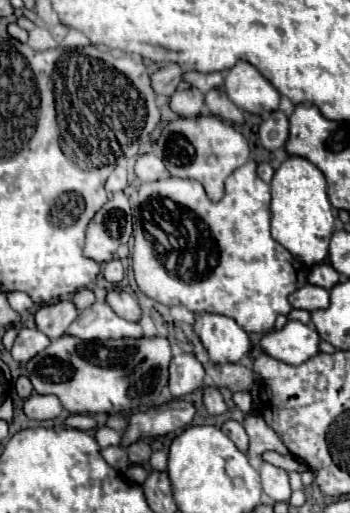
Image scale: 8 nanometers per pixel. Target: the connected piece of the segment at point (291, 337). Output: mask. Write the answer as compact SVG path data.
M288 321L278 331L268 331L260 339L260 351L284 361L288 365L300 365L308 357L318 353L318 333L312 325L304 325L300 321Z

